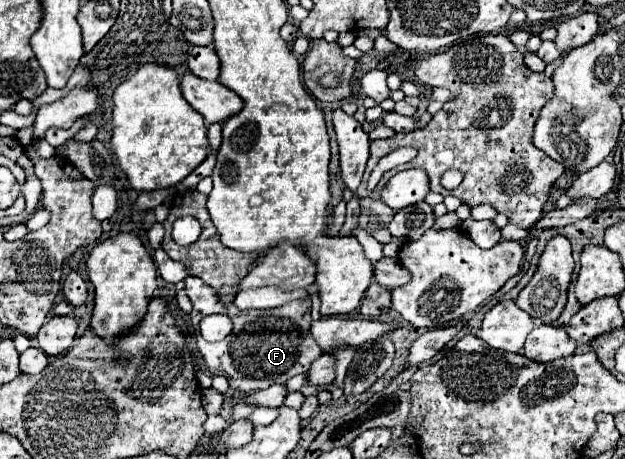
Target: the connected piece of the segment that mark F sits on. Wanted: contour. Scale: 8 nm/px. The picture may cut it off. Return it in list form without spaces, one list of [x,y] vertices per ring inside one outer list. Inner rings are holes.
[[[188,277],[186,279],[186,295],[194,305],[194,327],[198,327],[200,319],[212,313],[224,313],[232,319],[232,333],[220,343],[210,343],[196,333],[198,349],[210,369],[212,375],[222,375],[228,379],[230,387],[240,393],[256,393],[274,383],[286,383],[298,373],[306,373],[310,369],[310,361],[318,359],[322,351],[310,333],[310,301],[292,301],[290,305],[282,305],[278,309],[252,309],[240,311],[234,303],[224,305],[214,289],[210,289],[202,279]]]

